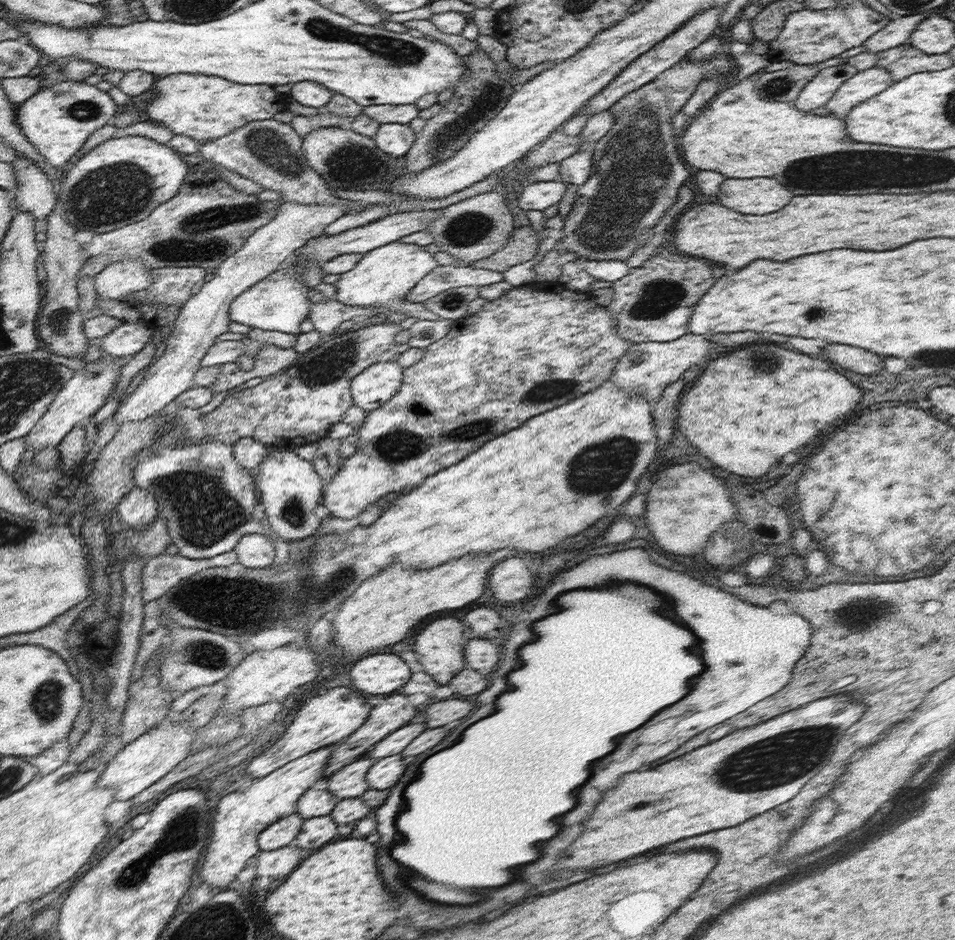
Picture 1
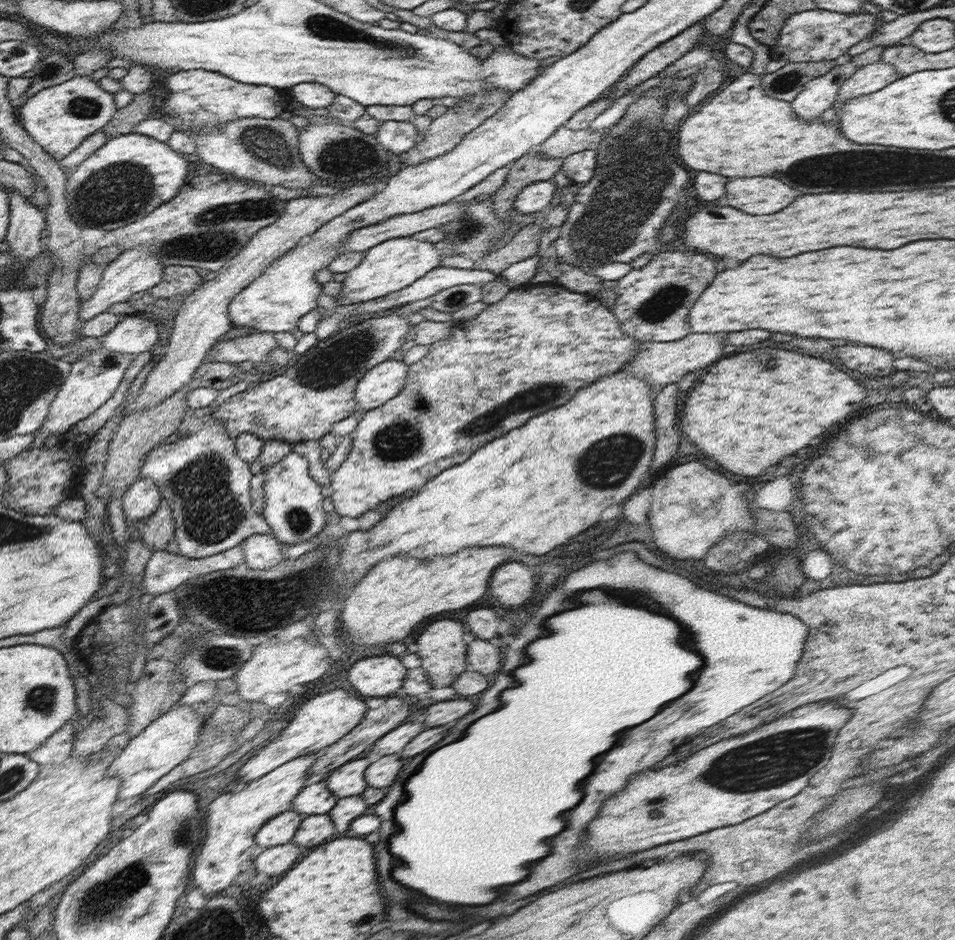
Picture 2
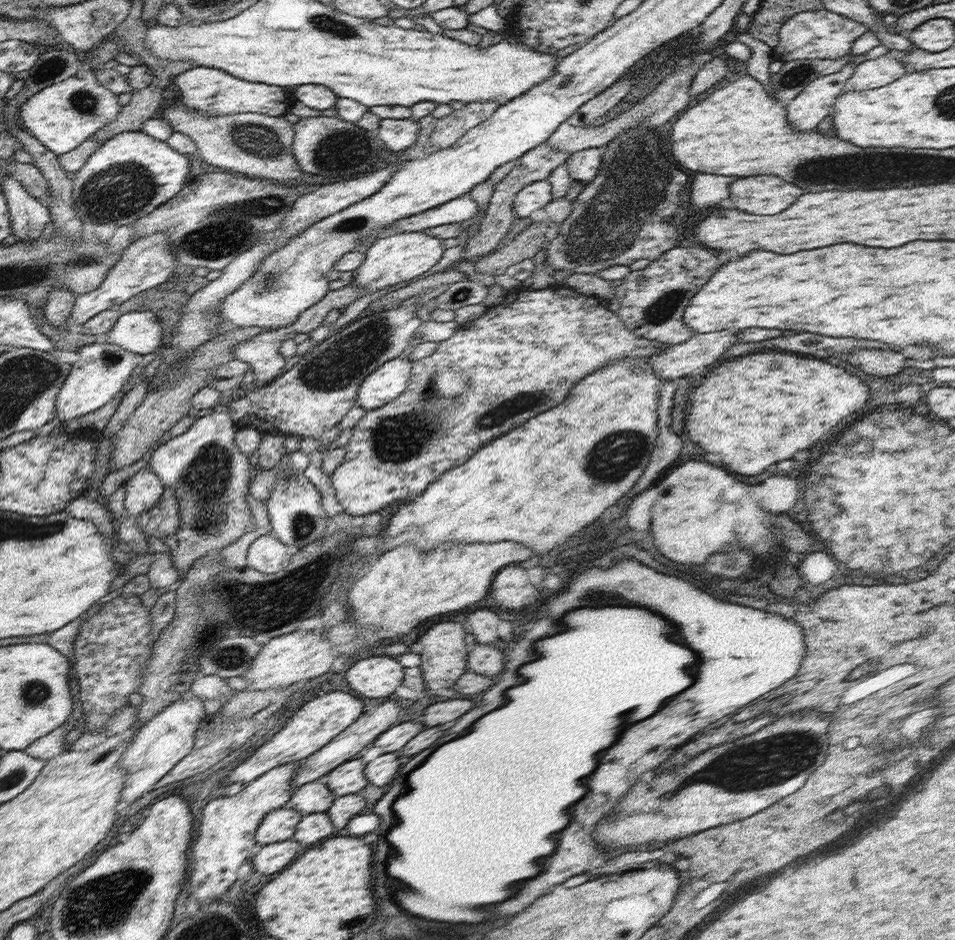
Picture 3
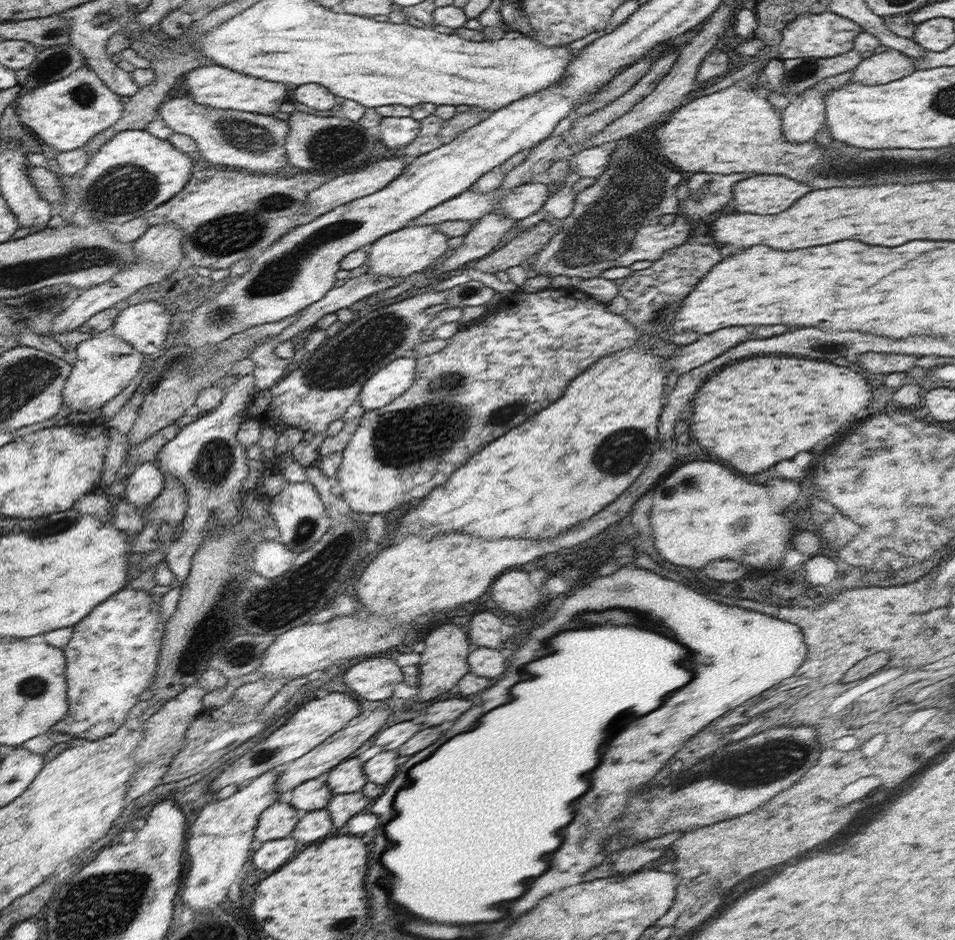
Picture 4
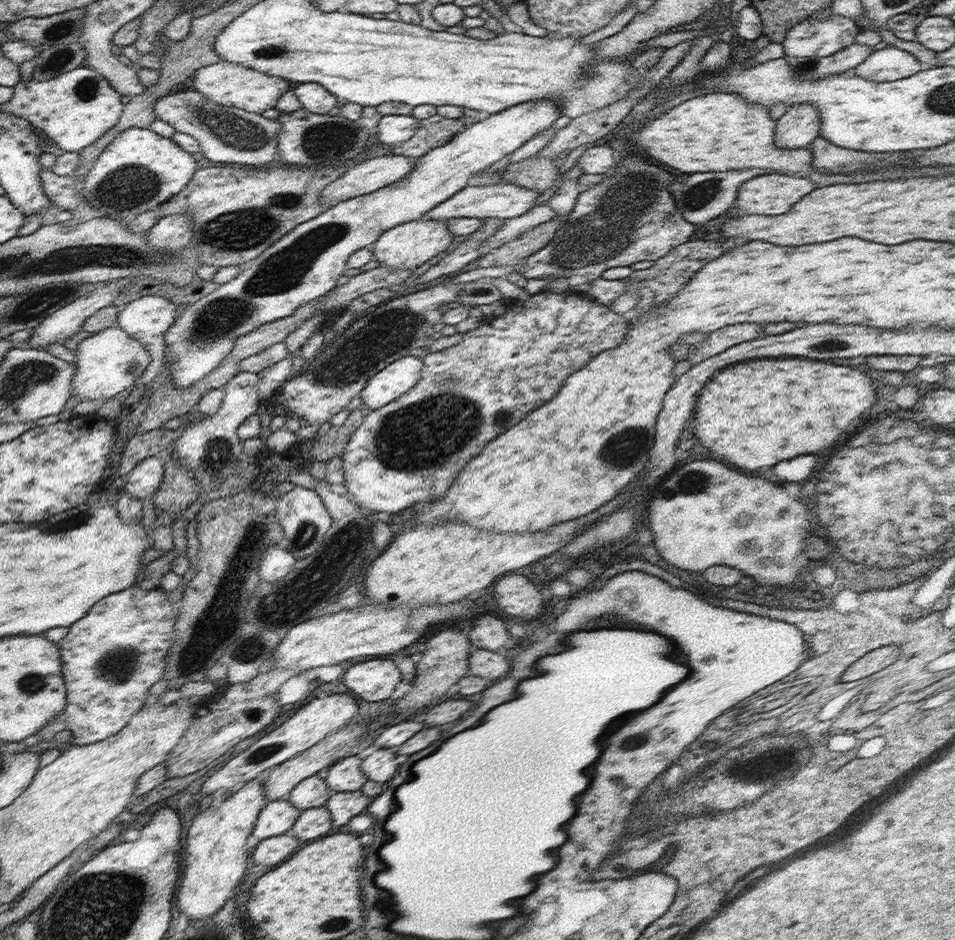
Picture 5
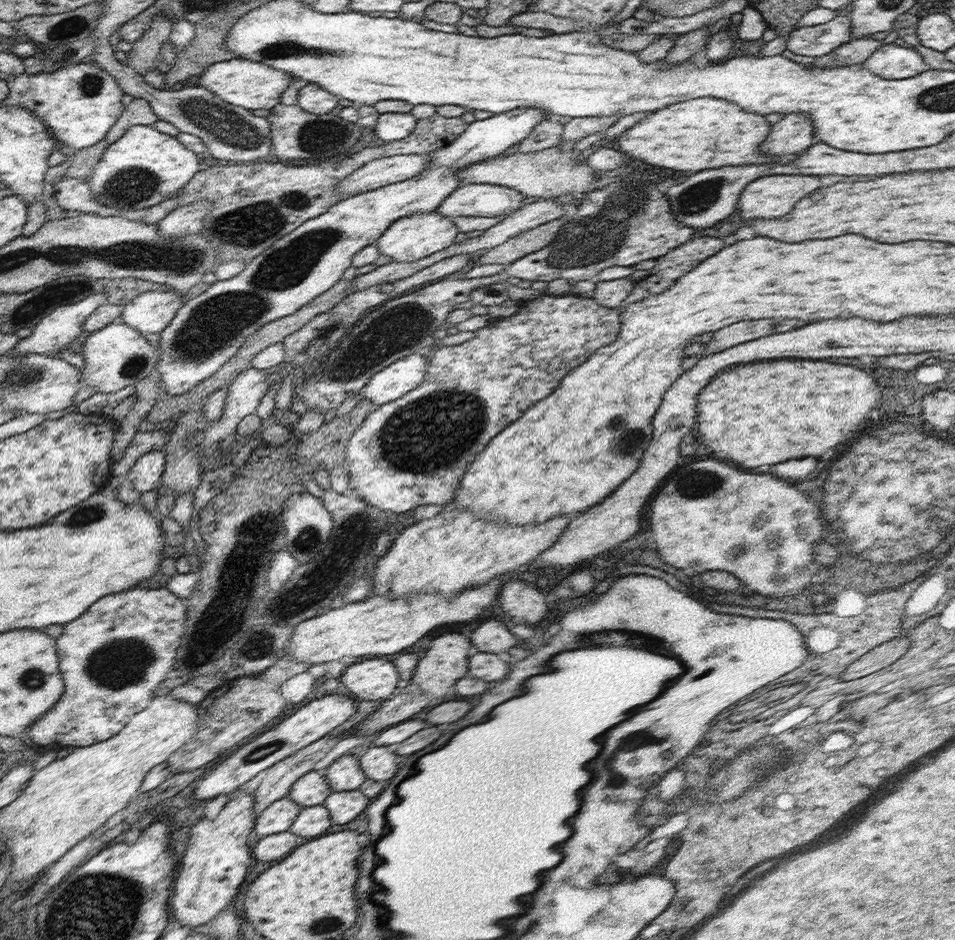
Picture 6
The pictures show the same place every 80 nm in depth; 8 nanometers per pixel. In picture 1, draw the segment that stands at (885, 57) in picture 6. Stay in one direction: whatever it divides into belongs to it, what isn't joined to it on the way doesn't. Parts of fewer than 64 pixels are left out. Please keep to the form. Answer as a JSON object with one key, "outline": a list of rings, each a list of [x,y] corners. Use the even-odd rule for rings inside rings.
{"outline":[[[871,67],[857,73],[846,80],[844,84],[834,93],[834,96],[825,104],[825,108],[830,111],[830,115],[844,118],[854,104],[860,104],[882,90],[892,86],[891,74],[883,68]]]}

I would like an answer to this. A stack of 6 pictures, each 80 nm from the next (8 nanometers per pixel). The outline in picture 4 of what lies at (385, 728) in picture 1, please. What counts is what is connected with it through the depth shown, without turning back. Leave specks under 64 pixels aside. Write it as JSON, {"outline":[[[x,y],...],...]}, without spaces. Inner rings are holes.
{"outline":[[[378,707],[363,716],[358,715],[356,720],[346,725],[342,730],[332,734],[332,736],[322,742],[322,744],[319,744],[310,752],[283,766],[283,771],[279,774],[277,780],[278,792],[281,794],[288,792],[288,790],[293,790],[303,782],[312,780],[324,774],[324,772],[328,772],[343,760],[350,758],[364,742],[368,741],[372,735],[376,734],[378,730],[386,724],[388,718],[390,718],[390,714],[392,714],[390,707]]]}

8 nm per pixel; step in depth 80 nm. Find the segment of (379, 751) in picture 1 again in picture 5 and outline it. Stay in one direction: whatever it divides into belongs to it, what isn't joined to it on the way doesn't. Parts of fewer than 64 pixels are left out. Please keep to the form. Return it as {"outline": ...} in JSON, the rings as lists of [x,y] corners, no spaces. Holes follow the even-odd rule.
{"outline":[[[421,718],[406,720],[402,724],[389,725],[384,728],[372,745],[359,752],[360,758],[364,760],[367,756],[382,748],[396,748],[396,746],[404,744],[408,738],[412,738],[416,732],[420,732],[422,728],[424,728],[424,722]]]}

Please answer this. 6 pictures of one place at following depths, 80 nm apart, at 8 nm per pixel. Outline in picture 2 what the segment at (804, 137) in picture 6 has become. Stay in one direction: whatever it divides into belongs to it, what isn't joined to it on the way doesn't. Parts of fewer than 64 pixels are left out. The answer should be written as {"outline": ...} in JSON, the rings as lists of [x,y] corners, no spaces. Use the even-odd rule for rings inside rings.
{"outline":[[[848,61],[842,65],[834,65],[826,74],[807,82],[791,102],[794,114],[798,114],[802,120],[810,121],[821,116],[828,108],[833,108],[840,87],[856,69],[856,66]]]}

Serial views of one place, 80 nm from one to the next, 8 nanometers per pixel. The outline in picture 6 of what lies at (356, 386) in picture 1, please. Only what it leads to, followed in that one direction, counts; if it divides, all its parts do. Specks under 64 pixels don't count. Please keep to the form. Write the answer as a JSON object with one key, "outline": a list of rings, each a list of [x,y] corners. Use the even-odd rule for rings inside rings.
{"outline":[[[418,353],[409,354],[373,374],[362,394],[377,409],[420,386],[426,371],[427,357]]]}

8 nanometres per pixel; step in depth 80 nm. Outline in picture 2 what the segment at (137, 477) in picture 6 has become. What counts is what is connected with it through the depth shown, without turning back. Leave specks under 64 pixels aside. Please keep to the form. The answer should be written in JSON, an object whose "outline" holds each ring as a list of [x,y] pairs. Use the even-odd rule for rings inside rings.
{"outline":[[[139,477],[130,487],[122,498],[123,513],[130,526],[142,521],[156,512],[160,506],[162,495],[156,487],[156,483],[150,478]]]}

